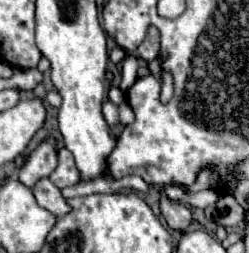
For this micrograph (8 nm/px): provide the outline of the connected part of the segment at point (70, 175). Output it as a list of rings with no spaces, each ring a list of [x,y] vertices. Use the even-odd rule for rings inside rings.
[[[60,148],[60,150],[58,150],[58,166],[56,166],[56,170],[50,174],[50,180],[52,180],[58,188],[74,186],[76,182],[80,182],[80,172],[76,170],[74,156],[72,156],[66,148]]]

